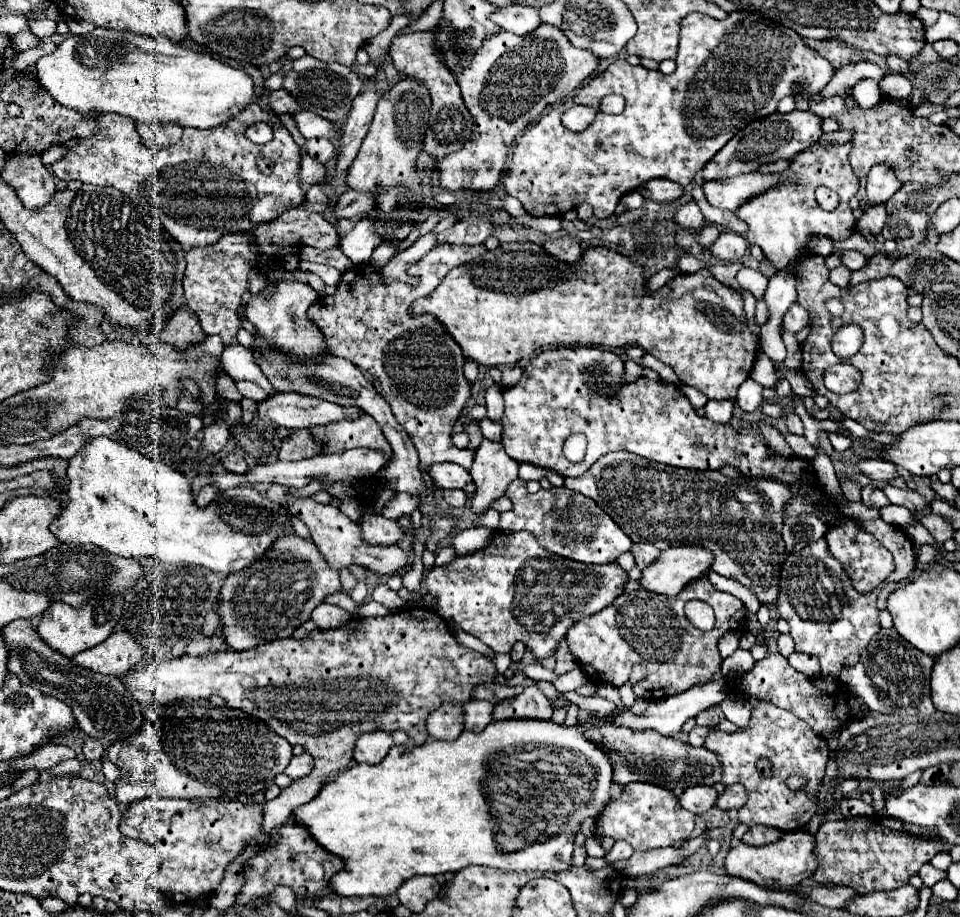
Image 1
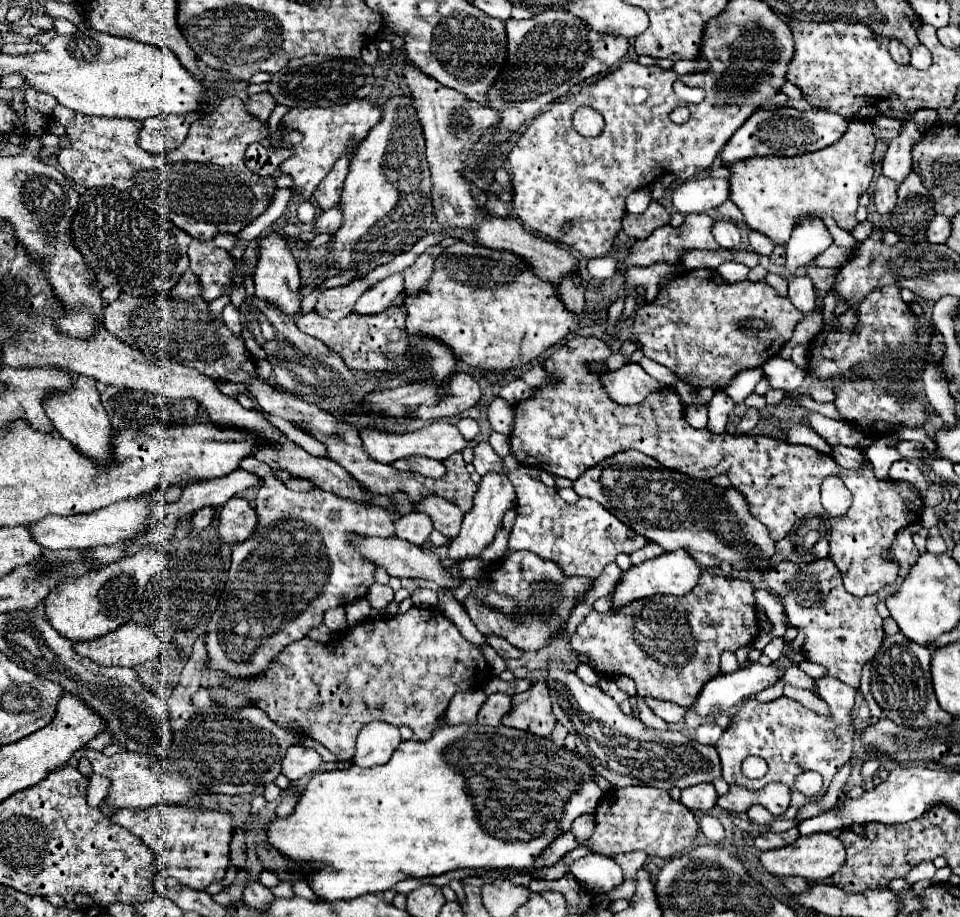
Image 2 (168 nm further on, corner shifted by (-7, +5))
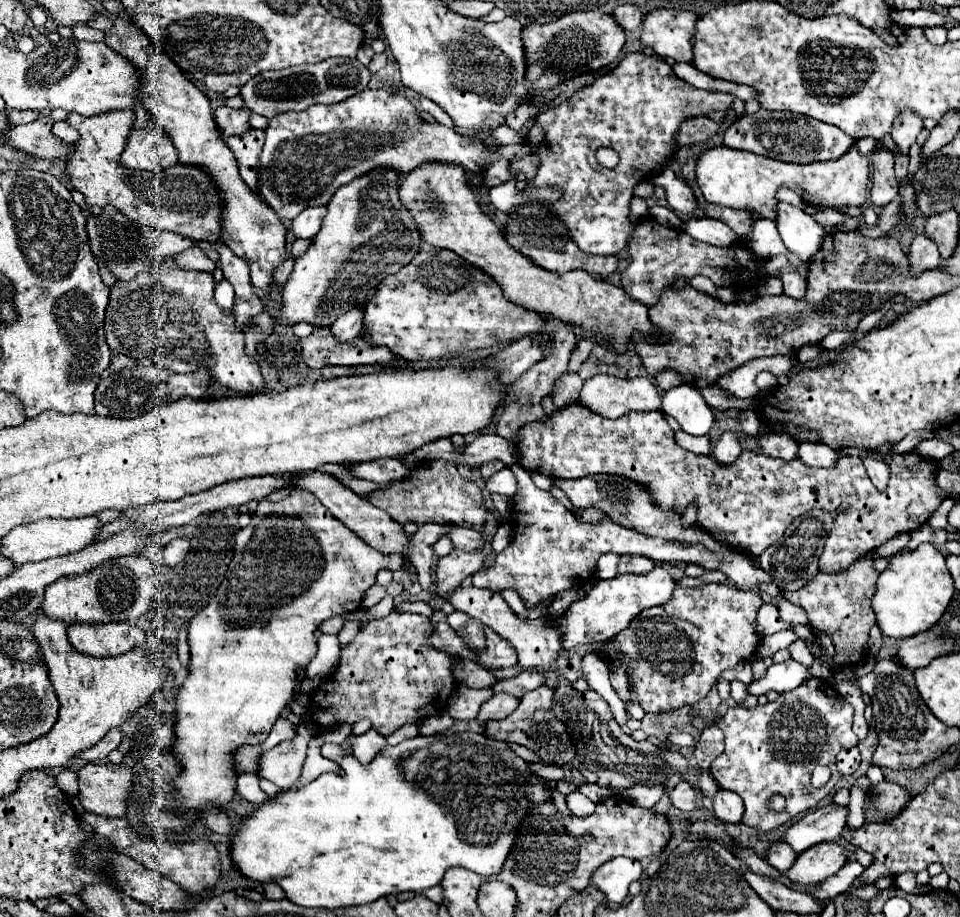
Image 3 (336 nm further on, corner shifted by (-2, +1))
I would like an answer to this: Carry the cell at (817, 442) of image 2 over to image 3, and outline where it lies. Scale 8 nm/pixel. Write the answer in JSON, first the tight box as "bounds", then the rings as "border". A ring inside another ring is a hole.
{"bounds":[759,435,797,461],"border":[[[761,435],[759,437],[759,447],[761,453],[767,457],[791,461],[797,455],[797,441],[789,441],[789,437],[777,437],[777,435]]]}

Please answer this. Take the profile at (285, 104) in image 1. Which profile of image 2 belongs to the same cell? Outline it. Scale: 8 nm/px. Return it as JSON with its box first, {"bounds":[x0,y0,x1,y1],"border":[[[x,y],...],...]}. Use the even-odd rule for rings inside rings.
{"bounds":[248,91,276,121],"border":[[[266,91],[266,93],[258,93],[258,95],[252,95],[250,99],[248,99],[248,109],[250,109],[250,113],[254,113],[254,117],[258,117],[258,119],[262,119],[262,121],[266,121],[268,119],[268,115],[272,113],[272,109],[276,107],[276,101],[274,101],[274,97]]]}

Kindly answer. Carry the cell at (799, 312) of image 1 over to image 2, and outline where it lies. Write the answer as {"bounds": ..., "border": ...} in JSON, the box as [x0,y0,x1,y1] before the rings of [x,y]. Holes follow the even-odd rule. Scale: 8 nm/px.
{"bounds":[788,277,816,313],"border":[[[792,277],[790,279],[790,293],[788,299],[792,301],[792,305],[802,311],[802,313],[812,313],[816,307],[816,297],[814,297],[814,287],[812,287],[812,279],[810,277]]]}

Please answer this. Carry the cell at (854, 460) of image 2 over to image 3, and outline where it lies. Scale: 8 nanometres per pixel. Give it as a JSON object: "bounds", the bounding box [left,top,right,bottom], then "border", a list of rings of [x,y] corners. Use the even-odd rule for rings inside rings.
{"bounds":[797,443,837,467],"border":[[[799,443],[797,459],[807,467],[833,467],[837,453],[821,443]]]}

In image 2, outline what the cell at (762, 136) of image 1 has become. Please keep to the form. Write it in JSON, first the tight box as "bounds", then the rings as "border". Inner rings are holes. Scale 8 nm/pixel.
{"bounds":[720,107,848,167],"border":[[[794,107],[780,109],[758,109],[744,125],[730,137],[726,147],[720,153],[722,165],[728,167],[736,161],[744,161],[750,157],[766,157],[766,155],[802,155],[806,151],[818,151],[832,143],[836,143],[846,131],[848,121],[836,113],[814,109],[814,111],[798,111]]]}

